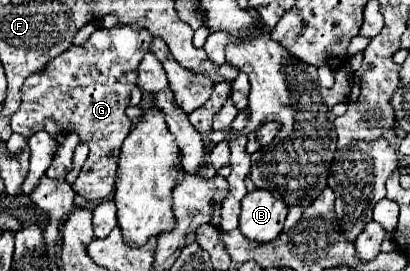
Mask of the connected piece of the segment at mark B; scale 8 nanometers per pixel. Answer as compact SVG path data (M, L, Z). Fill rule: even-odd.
M255 189L241 201L239 229L257 243L271 243L279 237L287 215L285 203L279 203L269 191Z

